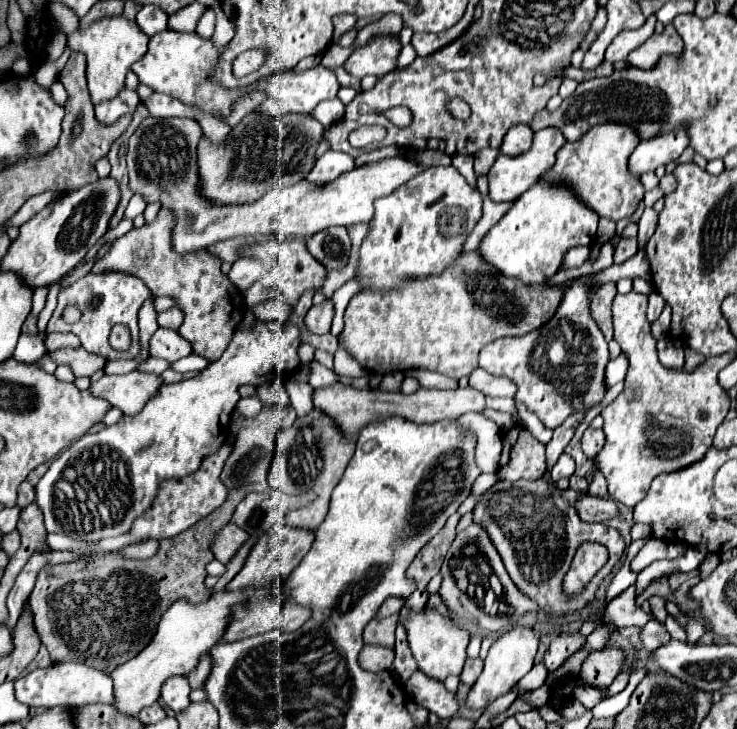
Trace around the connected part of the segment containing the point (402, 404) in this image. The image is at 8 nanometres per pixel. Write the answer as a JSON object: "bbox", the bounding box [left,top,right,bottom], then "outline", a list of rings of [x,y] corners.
{"bbox":[313,384,485,434],"outline":[[[333,384],[325,388],[313,390],[313,406],[321,408],[329,418],[337,422],[337,426],[347,434],[357,434],[365,424],[373,420],[385,420],[389,416],[401,416],[415,424],[431,424],[445,418],[459,418],[467,412],[481,412],[485,408],[485,396],[475,388],[457,388],[457,390],[425,390],[405,396],[401,392],[381,392],[381,390],[357,390],[343,384]]]}

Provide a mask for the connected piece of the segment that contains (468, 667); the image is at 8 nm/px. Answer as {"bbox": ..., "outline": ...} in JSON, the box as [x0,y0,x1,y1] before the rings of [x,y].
{"bbox":[461,658,483,686],"outline":[[[467,658],[467,662],[465,662],[465,668],[463,668],[463,672],[461,672],[461,682],[463,684],[467,684],[467,686],[473,686],[475,684],[475,680],[479,678],[479,674],[481,674],[481,670],[483,670],[483,660],[481,658]]]}

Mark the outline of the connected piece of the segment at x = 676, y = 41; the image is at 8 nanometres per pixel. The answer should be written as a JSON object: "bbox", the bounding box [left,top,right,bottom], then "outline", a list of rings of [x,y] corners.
{"bbox":[627,24,683,70],"outline":[[[667,24],[661,34],[653,34],[647,38],[641,46],[637,46],[633,52],[627,56],[627,66],[631,68],[641,68],[641,70],[651,70],[663,56],[681,56],[683,52],[683,40],[673,28],[673,24]]]}

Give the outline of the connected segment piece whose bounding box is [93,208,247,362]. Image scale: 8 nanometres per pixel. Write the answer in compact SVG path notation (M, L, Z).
M161 208L157 218L143 228L133 228L119 240L115 240L109 252L95 262L93 272L103 270L119 270L129 272L131 276L141 278L153 292L153 296L169 296L175 300L175 308L185 314L185 320L179 328L179 336L191 342L193 354L203 356L205 360L213 362L221 356L227 348L237 324L245 316L245 300L243 294L233 288L231 280L221 274L221 260L207 250L177 254L173 250L173 228L175 228L175 214L169 208Z

